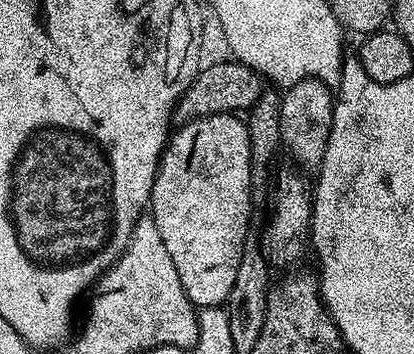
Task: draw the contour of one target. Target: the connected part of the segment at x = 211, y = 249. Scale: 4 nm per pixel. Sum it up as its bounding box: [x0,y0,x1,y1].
[150,114,252,308]

